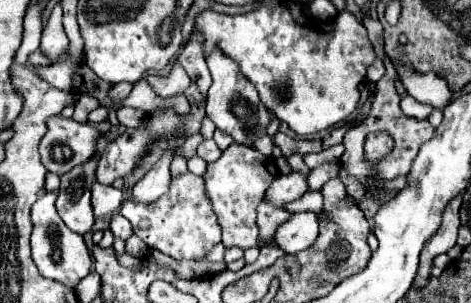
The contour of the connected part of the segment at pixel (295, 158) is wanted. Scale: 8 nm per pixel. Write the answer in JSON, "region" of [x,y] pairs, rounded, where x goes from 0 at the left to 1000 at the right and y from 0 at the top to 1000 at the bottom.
{"region":[[[622,508],[622,515],[609,518],[611,541],[622,554],[622,564],[637,568],[643,574],[650,587],[658,578],[658,568],[662,564],[652,551],[652,545],[645,538],[641,515],[633,515],[639,508]]]}

